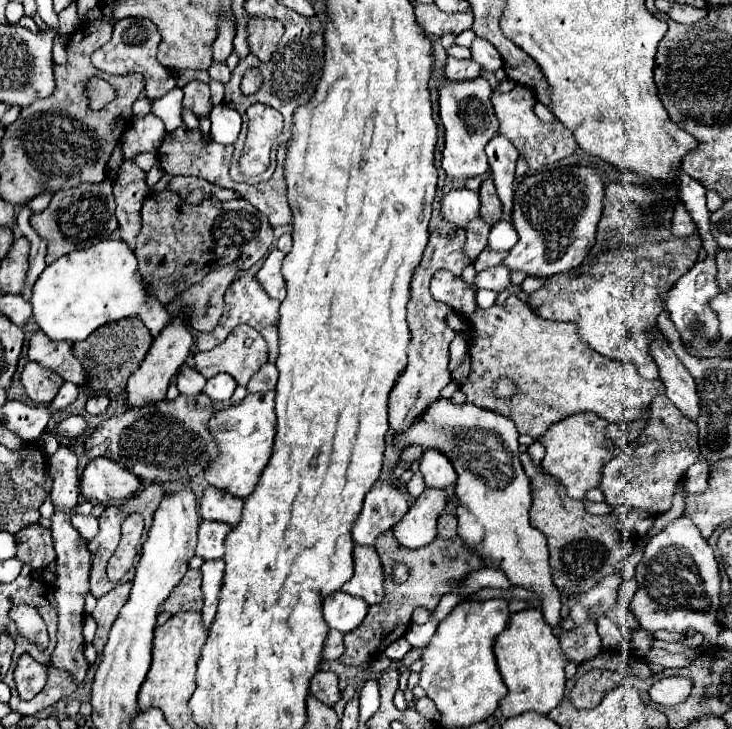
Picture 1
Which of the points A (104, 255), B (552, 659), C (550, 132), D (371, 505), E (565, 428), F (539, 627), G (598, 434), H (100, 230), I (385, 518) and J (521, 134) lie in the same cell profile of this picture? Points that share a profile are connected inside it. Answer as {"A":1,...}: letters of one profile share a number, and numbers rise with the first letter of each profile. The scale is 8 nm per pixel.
{"A":1,"B":2,"C":3,"D":4,"E":5,"F":2,"G":5,"H":6,"I":4,"J":3}

